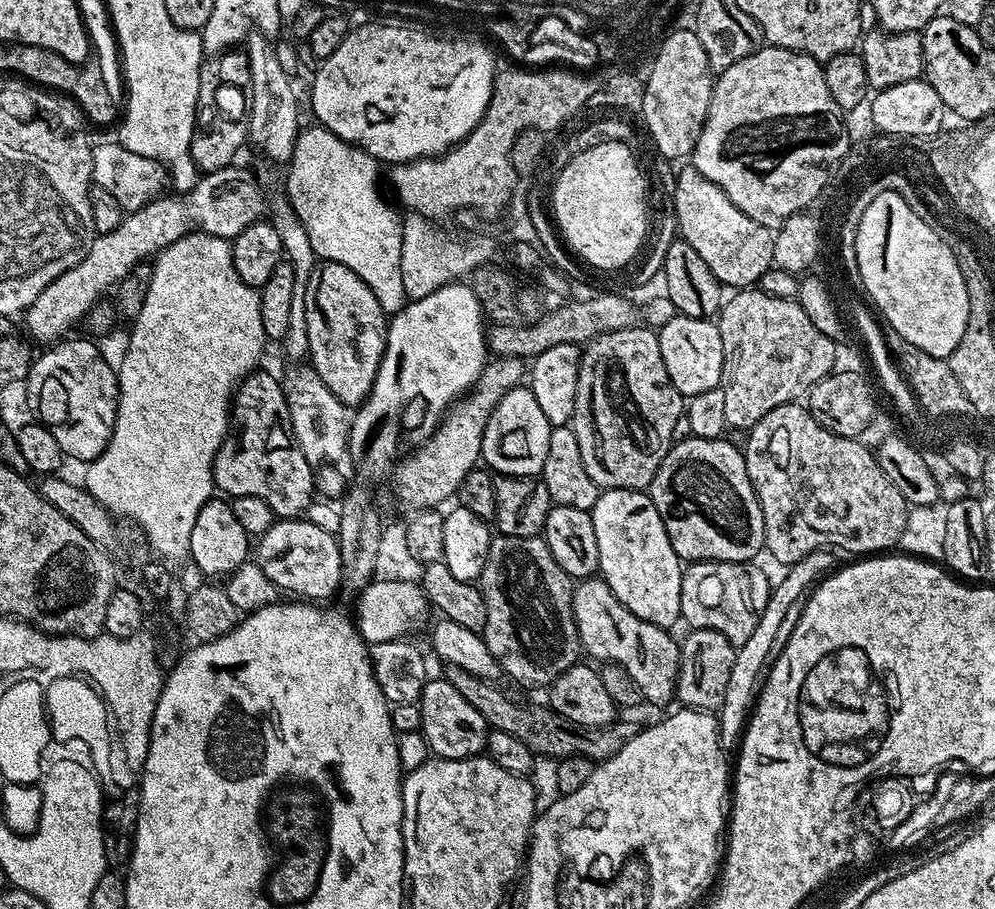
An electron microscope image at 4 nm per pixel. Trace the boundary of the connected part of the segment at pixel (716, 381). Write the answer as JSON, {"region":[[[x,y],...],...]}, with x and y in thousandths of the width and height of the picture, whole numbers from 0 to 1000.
{"region":[[[680,345],[673,354],[669,354],[661,363],[665,398],[669,398],[669,411],[673,411],[673,420],[682,429],[684,436],[690,438],[697,433],[706,433],[706,429],[718,429],[725,426],[724,417],[728,406],[728,391],[726,389],[726,367],[723,355],[706,349],[691,349]]]}

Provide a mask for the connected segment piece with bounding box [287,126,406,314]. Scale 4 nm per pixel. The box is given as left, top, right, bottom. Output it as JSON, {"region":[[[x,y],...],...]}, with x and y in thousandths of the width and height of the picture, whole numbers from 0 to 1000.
{"region":[[[303,140],[297,150],[295,169],[288,182],[289,194],[293,197],[293,226],[311,259],[312,270],[322,286],[335,286],[356,297],[356,301],[360,301],[360,306],[364,306],[364,310],[376,319],[376,328],[380,328],[388,345],[403,343],[408,333],[403,305],[404,238],[382,217],[382,207],[378,204],[379,177],[357,158],[350,158],[337,150],[331,141],[317,140]]]}

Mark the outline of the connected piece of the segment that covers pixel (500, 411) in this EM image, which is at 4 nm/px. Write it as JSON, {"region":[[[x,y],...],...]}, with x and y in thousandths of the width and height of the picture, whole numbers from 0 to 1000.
{"region":[[[524,425],[513,429],[505,442],[501,442],[496,455],[492,455],[492,464],[488,464],[482,496],[485,509],[503,524],[542,525],[547,517],[549,491],[553,491],[555,472],[534,426]]]}

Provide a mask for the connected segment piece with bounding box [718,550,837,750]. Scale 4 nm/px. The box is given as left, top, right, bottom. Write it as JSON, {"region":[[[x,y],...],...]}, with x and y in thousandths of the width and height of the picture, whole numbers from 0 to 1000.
{"region":[[[825,605],[810,609],[803,618],[795,622],[784,639],[779,639],[773,650],[770,671],[766,671],[766,680],[762,680],[762,689],[758,689],[758,697],[750,702],[740,714],[738,733],[734,736],[734,750],[730,755],[728,774],[722,780],[724,798],[724,820],[730,825],[736,825],[743,820],[754,791],[754,784],[759,780],[761,770],[772,749],[772,740],[782,728],[786,715],[790,715],[790,706],[794,706],[794,697],[798,697],[798,689],[802,689],[802,680],[806,680],[806,671],[816,650],[829,636],[835,634],[841,624],[841,608],[836,605]]]}

